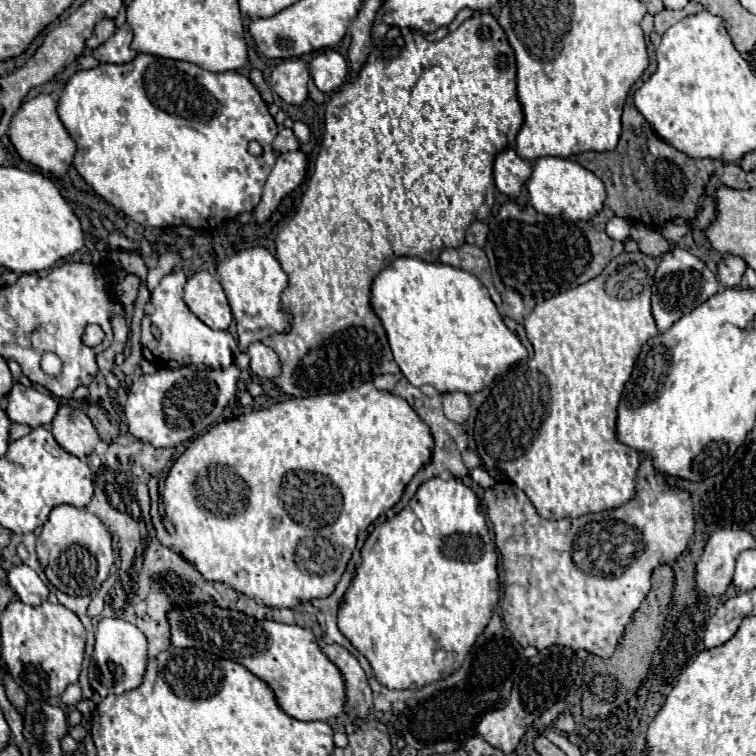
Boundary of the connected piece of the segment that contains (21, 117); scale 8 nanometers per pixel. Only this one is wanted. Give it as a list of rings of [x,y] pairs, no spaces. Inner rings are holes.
[[[38,94],[36,98],[20,106],[20,110],[14,114],[10,122],[10,140],[16,152],[22,156],[22,160],[58,178],[68,172],[68,168],[72,166],[74,154],[76,154],[76,142],[70,138],[64,124],[60,122],[56,114],[56,102],[52,100],[50,94]]]

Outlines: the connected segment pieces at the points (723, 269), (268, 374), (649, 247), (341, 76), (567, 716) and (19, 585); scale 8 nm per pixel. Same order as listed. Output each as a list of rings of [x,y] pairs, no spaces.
[[[724,256],[718,260],[718,280],[724,288],[734,288],[740,284],[740,278],[744,274],[746,262],[740,256]]]
[[[254,342],[248,346],[248,354],[250,354],[250,368],[260,378],[274,380],[276,376],[280,376],[280,360],[272,348],[264,346],[262,342]]]
[[[634,224],[632,226],[632,232],[630,232],[630,238],[640,246],[640,250],[652,258],[660,258],[662,254],[666,254],[670,250],[670,244],[668,240],[652,230],[652,228],[644,228],[642,224]]]
[[[324,50],[310,62],[310,72],[318,90],[334,92],[344,84],[348,76],[348,64],[338,52]]]
[[[562,712],[562,714],[556,718],[554,726],[556,726],[556,730],[558,730],[558,732],[570,734],[570,732],[574,730],[574,720],[572,720],[572,714],[570,714],[570,712]]]
[[[20,564],[20,566],[14,566],[12,570],[8,570],[8,582],[24,604],[40,606],[44,600],[48,600],[48,586],[26,564]]]

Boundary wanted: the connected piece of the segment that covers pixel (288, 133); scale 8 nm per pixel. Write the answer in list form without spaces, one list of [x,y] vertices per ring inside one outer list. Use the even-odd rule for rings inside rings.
[[[282,128],[274,140],[274,150],[276,152],[288,152],[288,150],[298,150],[298,148],[300,148],[300,142],[294,136],[292,128]]]

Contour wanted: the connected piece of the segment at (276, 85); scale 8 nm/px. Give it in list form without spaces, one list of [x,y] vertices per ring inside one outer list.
[[[290,58],[278,64],[272,70],[272,90],[286,102],[286,104],[296,104],[300,106],[308,98],[308,84],[310,72],[308,64],[300,58]]]

